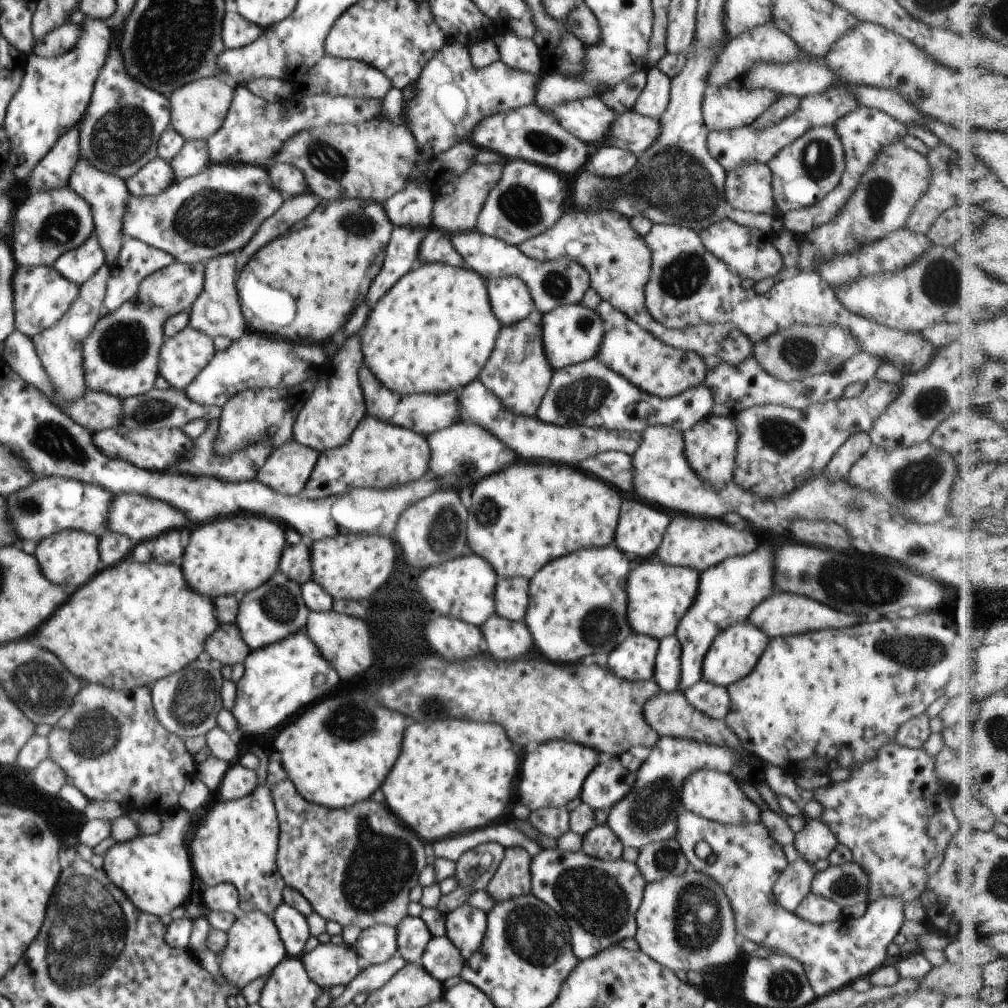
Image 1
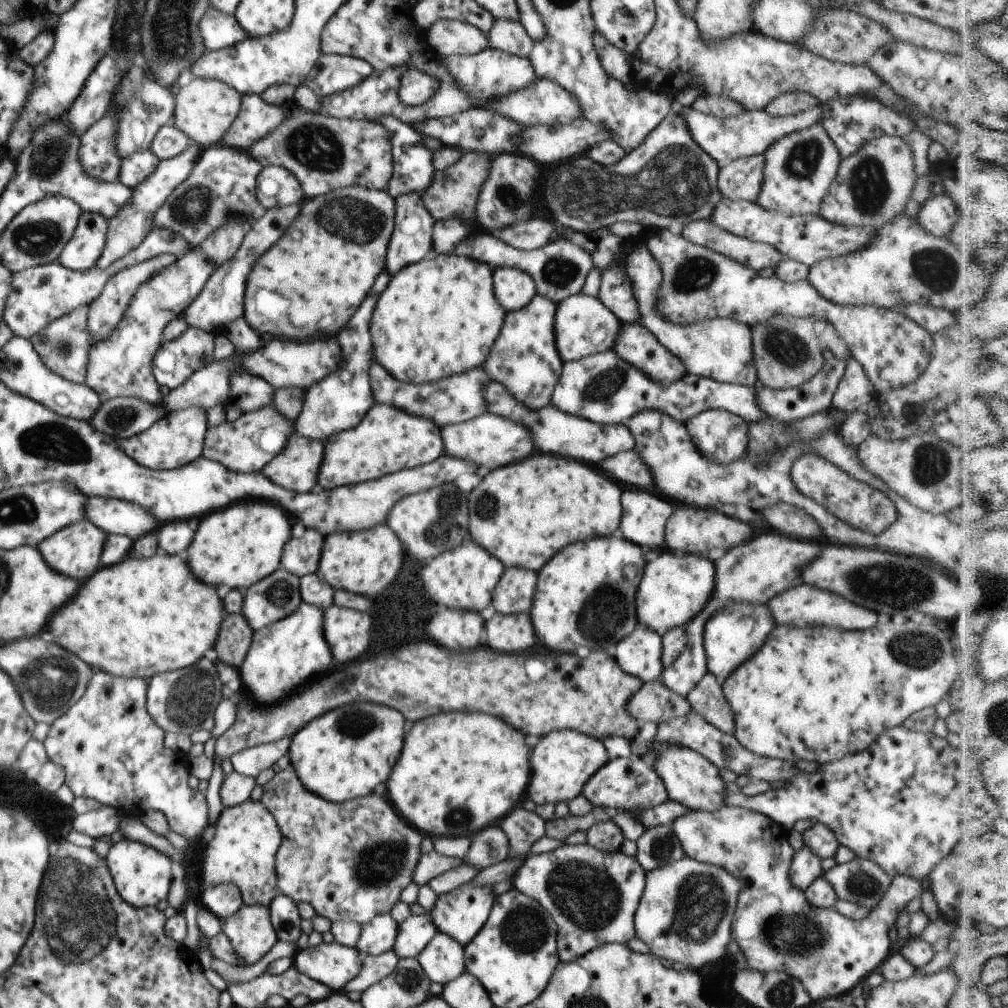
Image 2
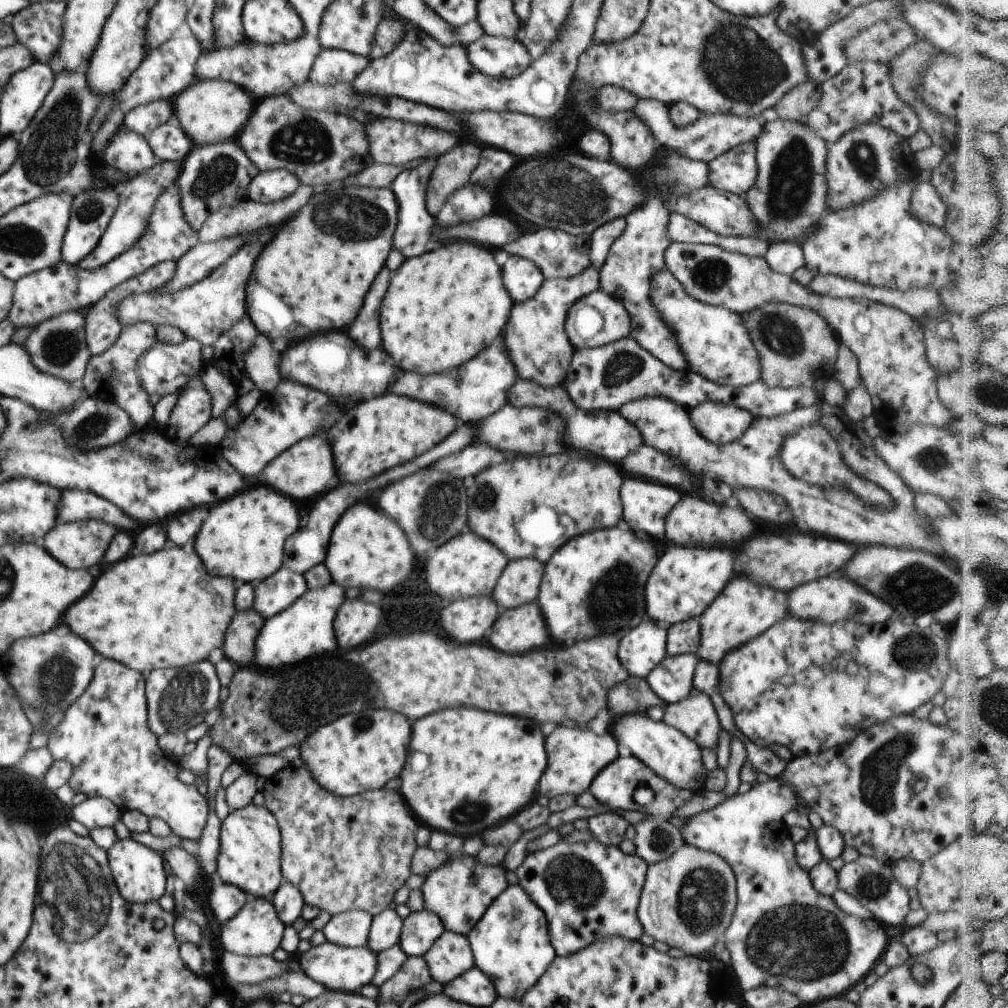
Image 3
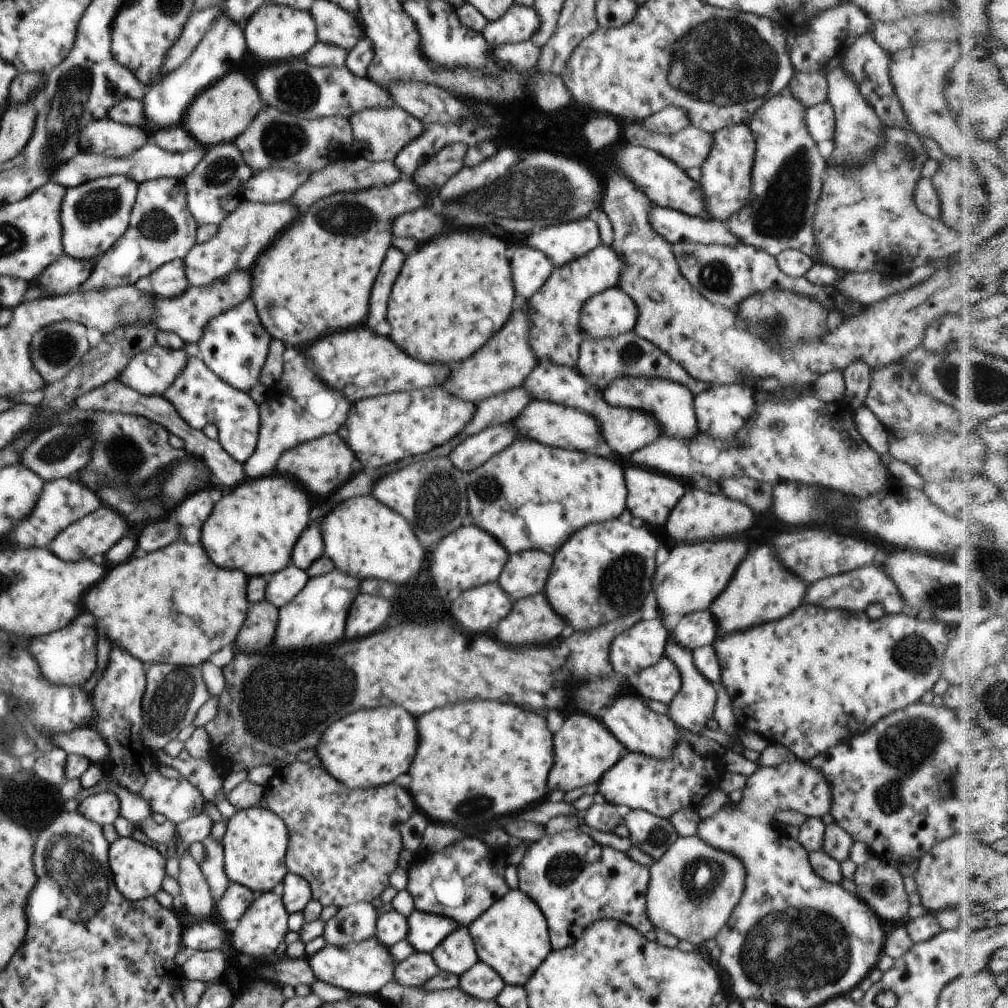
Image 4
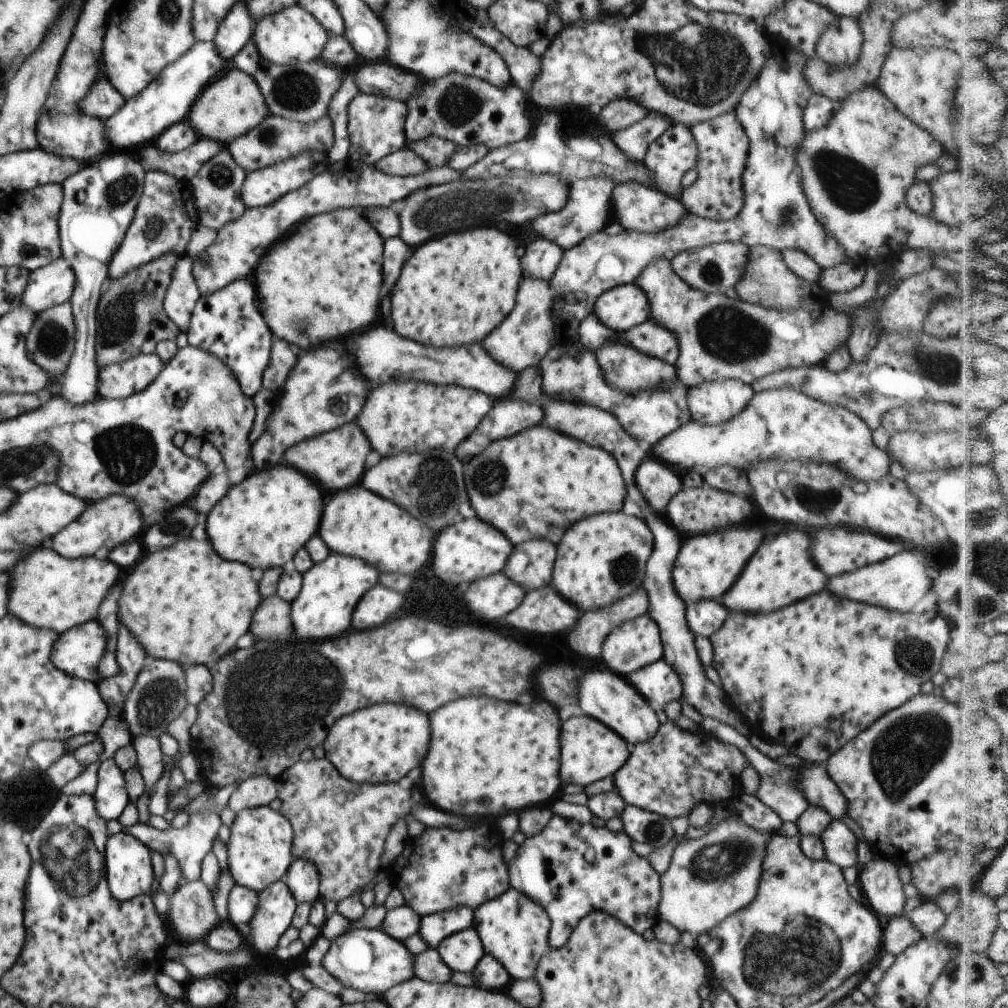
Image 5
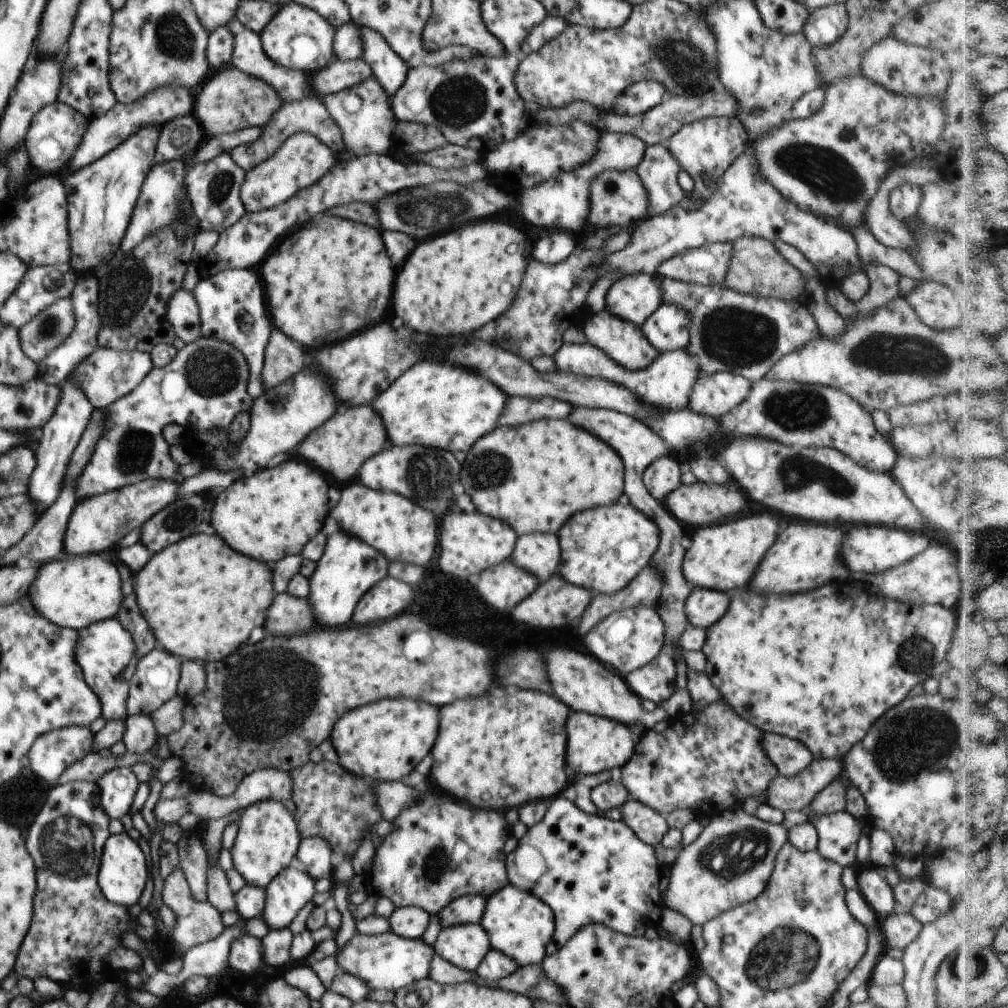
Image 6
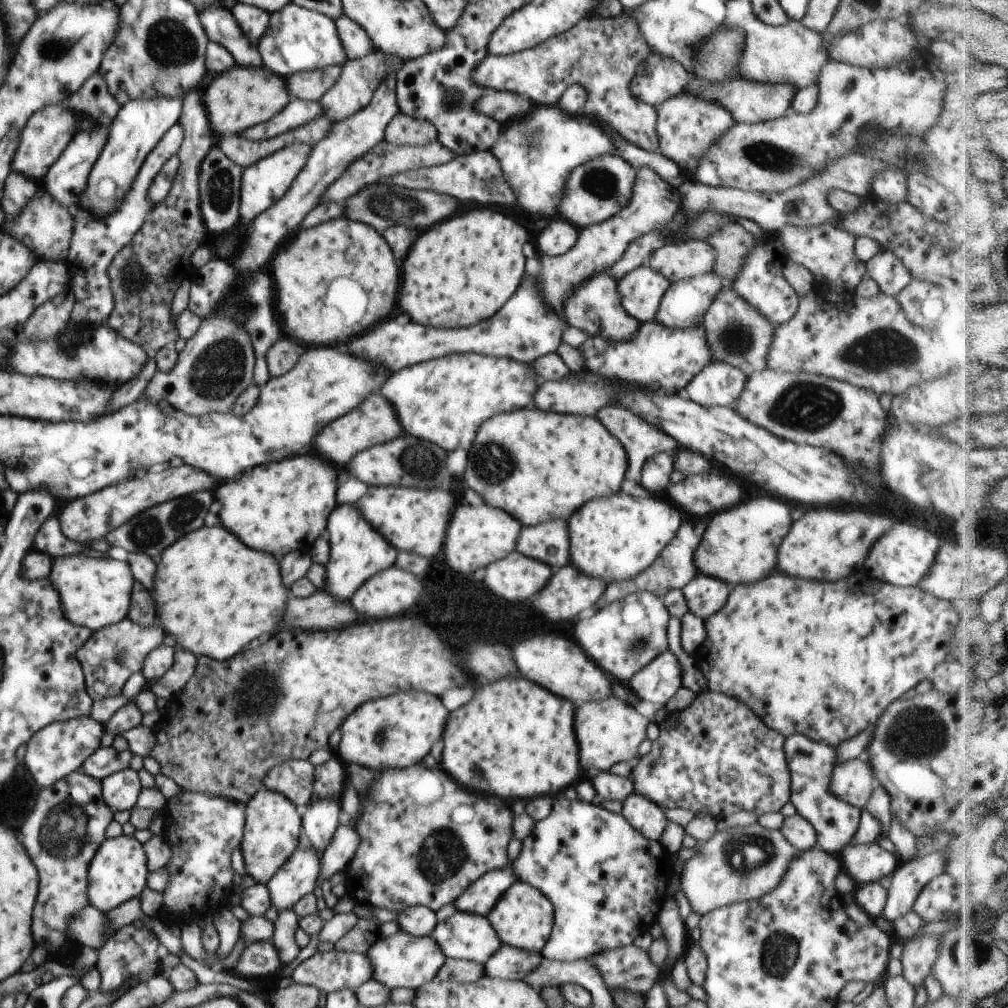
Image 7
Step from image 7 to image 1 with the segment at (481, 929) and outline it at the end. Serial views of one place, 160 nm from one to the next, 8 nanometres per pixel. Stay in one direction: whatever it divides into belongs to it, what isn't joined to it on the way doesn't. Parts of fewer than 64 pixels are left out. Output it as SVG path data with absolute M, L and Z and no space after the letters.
M446 936L432 937L421 956L421 966L440 983L461 976L465 961L454 943Z

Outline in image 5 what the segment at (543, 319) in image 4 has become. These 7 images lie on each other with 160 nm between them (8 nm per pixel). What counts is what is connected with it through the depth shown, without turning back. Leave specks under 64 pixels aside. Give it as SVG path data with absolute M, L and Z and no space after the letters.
M772 36L769 39L773 47L771 58L734 110L749 138L747 166L741 180L744 204L738 216L732 220L715 221L687 212L678 225L662 233L639 233L623 228L618 234L609 235L602 230L564 251L563 259L548 281L554 293L551 308L554 346L574 343L572 338L578 334L580 323L593 312L595 300L601 294L615 286L634 283L645 266L659 258L670 261L680 251L689 248L730 241L777 251L794 249L805 252L822 269L848 260L839 242L824 230L811 211L797 163L797 152L806 134L803 112L813 95L803 75L808 57L785 47Z

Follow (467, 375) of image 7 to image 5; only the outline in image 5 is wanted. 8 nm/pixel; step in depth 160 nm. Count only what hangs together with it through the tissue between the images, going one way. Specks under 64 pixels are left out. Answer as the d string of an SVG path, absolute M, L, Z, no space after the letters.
M422 382L384 384L370 392L356 424L362 428L372 450L382 458L402 452L424 452L430 448L454 450L493 406L492 398L472 388Z

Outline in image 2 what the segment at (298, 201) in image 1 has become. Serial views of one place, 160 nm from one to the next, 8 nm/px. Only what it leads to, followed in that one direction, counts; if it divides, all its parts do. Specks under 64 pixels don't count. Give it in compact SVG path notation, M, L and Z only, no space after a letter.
M302 203L280 208L270 208L262 216L251 221L244 236L242 245L231 260L218 266L205 283L202 292L194 298L194 302L184 310L183 317L190 328L198 328L212 334L212 336L226 335L226 326L244 315L244 298L246 296L246 282L256 260L284 235L284 230L292 225L292 220L299 216Z

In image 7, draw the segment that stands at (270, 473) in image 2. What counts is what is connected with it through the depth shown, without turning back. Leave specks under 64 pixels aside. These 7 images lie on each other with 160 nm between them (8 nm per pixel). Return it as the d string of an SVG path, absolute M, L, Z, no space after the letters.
M370 394L360 406L356 406L352 412L344 414L344 418L338 418L336 422L330 422L318 436L316 436L316 450L328 458L330 462L336 462L338 466L351 465L355 456L364 449L374 445L381 445L402 435L402 429L392 406L384 402L378 394Z

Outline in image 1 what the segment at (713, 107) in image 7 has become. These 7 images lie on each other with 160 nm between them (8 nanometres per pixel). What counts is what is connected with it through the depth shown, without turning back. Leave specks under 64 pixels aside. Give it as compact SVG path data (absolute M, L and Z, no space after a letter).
M750 163L727 171L725 200L727 208L769 214L782 218L782 212L773 199L772 171L762 163Z

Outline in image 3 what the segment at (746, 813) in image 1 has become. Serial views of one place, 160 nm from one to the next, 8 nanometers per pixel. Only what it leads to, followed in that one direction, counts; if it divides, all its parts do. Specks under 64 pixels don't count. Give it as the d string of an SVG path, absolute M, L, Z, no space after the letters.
M634 713L622 714L614 725L612 734L617 743L626 746L631 755L644 762L651 770L654 770L661 778L666 778L670 784L681 790L704 790L702 786L708 773L702 762L701 749L691 740L672 726L663 721L652 720L646 714Z

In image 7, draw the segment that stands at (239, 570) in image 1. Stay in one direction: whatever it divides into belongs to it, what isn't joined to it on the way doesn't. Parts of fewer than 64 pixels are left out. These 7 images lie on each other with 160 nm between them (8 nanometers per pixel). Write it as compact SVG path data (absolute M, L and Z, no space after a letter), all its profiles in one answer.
M292 456L282 462L258 466L244 476L221 483L213 489L213 493L221 506L219 517L222 526L236 534L248 548L282 556L292 550L309 554L312 544L321 535L320 532L324 530L322 534L326 533L328 517L336 508L336 480L336 470L320 456Z

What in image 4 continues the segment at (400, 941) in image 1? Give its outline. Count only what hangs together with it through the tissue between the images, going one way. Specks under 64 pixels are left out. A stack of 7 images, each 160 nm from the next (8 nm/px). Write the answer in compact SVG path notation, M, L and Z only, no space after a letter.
M414 909L407 917L408 932L406 940L414 947L415 952L431 952L453 930L459 927L451 918L438 916L429 912Z

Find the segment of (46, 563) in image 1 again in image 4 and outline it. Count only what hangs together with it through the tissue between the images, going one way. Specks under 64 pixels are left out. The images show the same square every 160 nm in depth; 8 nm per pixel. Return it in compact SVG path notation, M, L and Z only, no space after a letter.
M102 505L93 513L73 522L69 527L61 530L54 540L48 545L49 549L63 561L76 562L82 559L90 559L96 554L104 556L114 544L126 534L128 524L126 518L114 509Z

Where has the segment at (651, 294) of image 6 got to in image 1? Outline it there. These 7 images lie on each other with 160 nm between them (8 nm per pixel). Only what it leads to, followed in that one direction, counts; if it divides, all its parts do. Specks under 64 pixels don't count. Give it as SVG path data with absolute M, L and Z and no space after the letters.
M582 304L559 306L542 314L541 337L543 349L554 370L563 369L594 359L603 339L604 327L599 314Z

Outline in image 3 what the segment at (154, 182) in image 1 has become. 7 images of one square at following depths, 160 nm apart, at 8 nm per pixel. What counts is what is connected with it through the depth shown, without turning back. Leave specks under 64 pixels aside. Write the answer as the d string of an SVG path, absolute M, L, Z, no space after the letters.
M120 126L110 138L108 146L102 150L102 163L122 174L136 177L153 168L158 159L152 153L146 137Z

